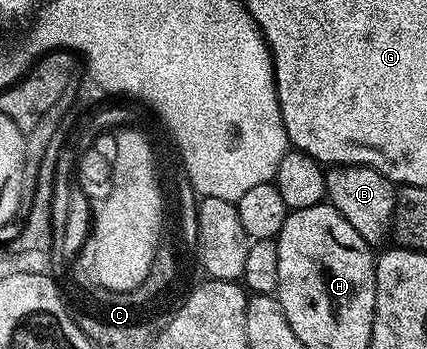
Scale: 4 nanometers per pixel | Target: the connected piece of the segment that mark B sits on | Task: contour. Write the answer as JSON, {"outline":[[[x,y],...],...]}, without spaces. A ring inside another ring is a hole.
{"outline":[[[332,164],[325,169],[326,198],[339,214],[342,214],[366,240],[369,246],[376,248],[385,237],[389,237],[392,229],[392,217],[394,216],[394,204],[396,203],[397,187],[382,172],[378,172],[372,166],[358,166],[355,164]]]}

